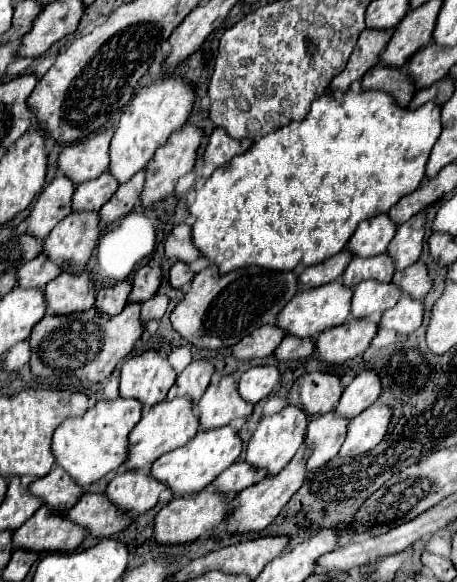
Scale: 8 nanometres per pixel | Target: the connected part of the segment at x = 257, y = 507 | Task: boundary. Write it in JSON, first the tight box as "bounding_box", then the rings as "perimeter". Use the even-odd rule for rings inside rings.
{"bounding_box":[225,444,311,532],"perimeter":[[[303,444],[301,450],[293,456],[293,460],[275,476],[267,476],[261,482],[249,486],[247,490],[239,492],[235,500],[231,500],[231,516],[225,520],[229,532],[261,532],[265,530],[275,516],[281,512],[281,508],[291,500],[291,496],[303,486],[305,474],[307,474],[307,458],[311,454],[311,446]]]}

